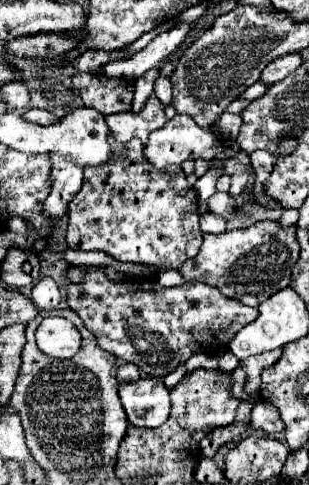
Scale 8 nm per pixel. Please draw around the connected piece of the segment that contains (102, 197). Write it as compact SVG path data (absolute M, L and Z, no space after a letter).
M132 142L132 158L112 158L106 162L104 170L98 170L98 174L92 176L92 180L84 180L82 190L70 200L68 208L68 246L104 250L122 262L178 270L188 258L198 254L202 244L198 198L194 194L192 200L192 186L188 184L182 166L154 168L146 160L142 144L136 150Z

